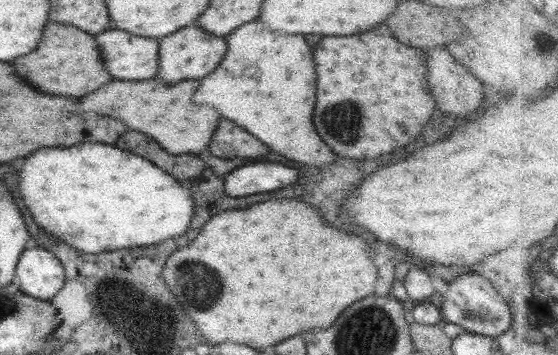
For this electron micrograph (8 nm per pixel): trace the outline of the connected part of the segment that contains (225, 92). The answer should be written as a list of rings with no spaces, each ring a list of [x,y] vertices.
[[[249,21],[240,24],[234,29],[228,39],[225,39],[228,51],[222,59],[222,63],[212,71],[212,75],[206,75],[200,81],[200,87],[196,89],[192,101],[196,105],[210,105],[220,111],[222,117],[234,121],[244,131],[260,139],[268,149],[278,152],[282,157],[319,167],[326,178],[326,165],[336,161],[336,154],[318,139],[314,127],[312,127],[312,107],[314,107],[314,85],[316,85],[316,73],[312,63],[312,51],[306,45],[306,39],[302,35],[284,35],[278,31],[262,29],[260,21]]]

